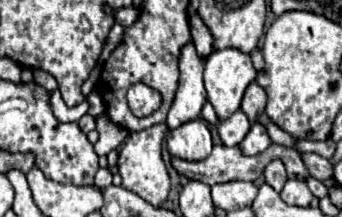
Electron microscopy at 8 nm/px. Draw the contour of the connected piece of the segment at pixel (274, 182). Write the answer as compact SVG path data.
M273 159L267 167L265 167L265 173L263 173L265 181L275 189L283 189L283 181L287 181L287 171L285 171L285 165L281 159Z

